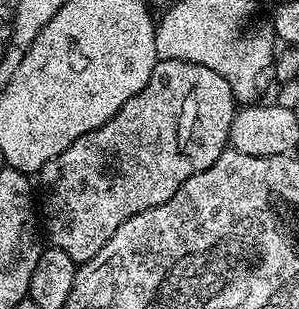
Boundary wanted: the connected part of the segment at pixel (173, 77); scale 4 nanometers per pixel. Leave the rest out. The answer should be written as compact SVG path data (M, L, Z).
M159 59L157 65L152 69L152 77L148 77L148 85L144 85L144 89L140 89L140 93L136 93L136 97L128 97L128 101L124 101L124 105L120 105L118 112L109 121L92 129L92 133L84 133L84 137L72 141L72 145L68 145L68 149L64 149L64 153L52 157L52 161L48 161L36 173L36 195L39 200L42 198L40 223L42 227L46 226L46 235L50 238L49 246L68 253L68 257L72 257L72 261L76 265L86 263L92 257L96 257L96 253L100 253L100 249L104 249L104 245L108 245L112 233L116 233L116 229L120 229L120 225L124 225L124 221L136 217L136 213L144 213L144 209L164 205L164 201L168 201L172 197L172 193L176 193L176 189L180 189L180 185L184 185L184 181L188 181L188 177L192 177L196 173L204 173L204 169L208 169L208 165L212 165L216 161L216 157L220 157L220 153L227 150L235 110L236 100L232 89L228 85L228 81L224 81L224 77L220 77L220 73L212 73L212 69L188 61Z

